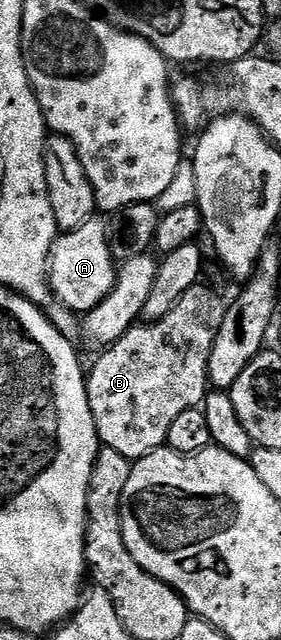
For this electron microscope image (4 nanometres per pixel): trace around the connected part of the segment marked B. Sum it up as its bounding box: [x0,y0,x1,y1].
[88,286,228,461]

